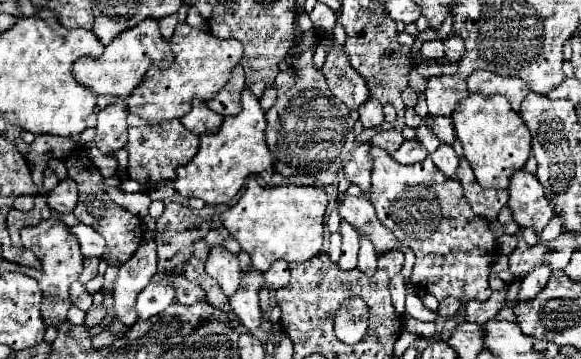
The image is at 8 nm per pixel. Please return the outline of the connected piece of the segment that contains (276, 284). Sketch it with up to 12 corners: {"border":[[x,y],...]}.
{"border":[[276,261],[264,273],[268,289],[280,289],[290,281],[286,261]]}

